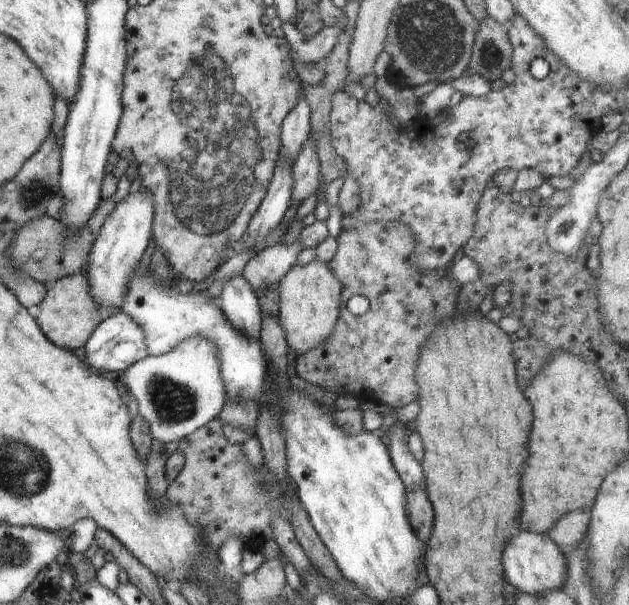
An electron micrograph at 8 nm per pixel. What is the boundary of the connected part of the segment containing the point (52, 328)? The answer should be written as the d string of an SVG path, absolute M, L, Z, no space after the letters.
M83 271L64 276L49 285L45 298L33 313L44 336L56 347L69 351L84 347L95 327L104 319L100 306L92 297L88 277Z

